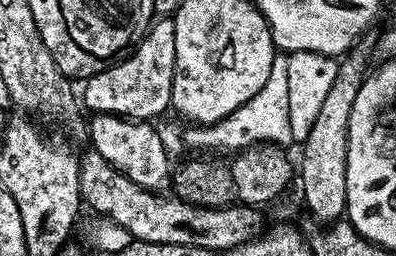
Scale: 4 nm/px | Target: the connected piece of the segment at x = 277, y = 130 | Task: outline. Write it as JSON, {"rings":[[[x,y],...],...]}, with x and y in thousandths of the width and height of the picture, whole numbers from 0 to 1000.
{"rings":[[[715,203],[697,207],[682,258],[679,313],[659,359],[649,359],[646,375],[548,477],[470,488],[457,523],[460,555],[487,582],[482,586],[487,594],[563,594],[553,586],[604,594],[641,563],[682,563],[710,578],[735,570],[740,539],[730,473],[725,250],[727,215]]]}

